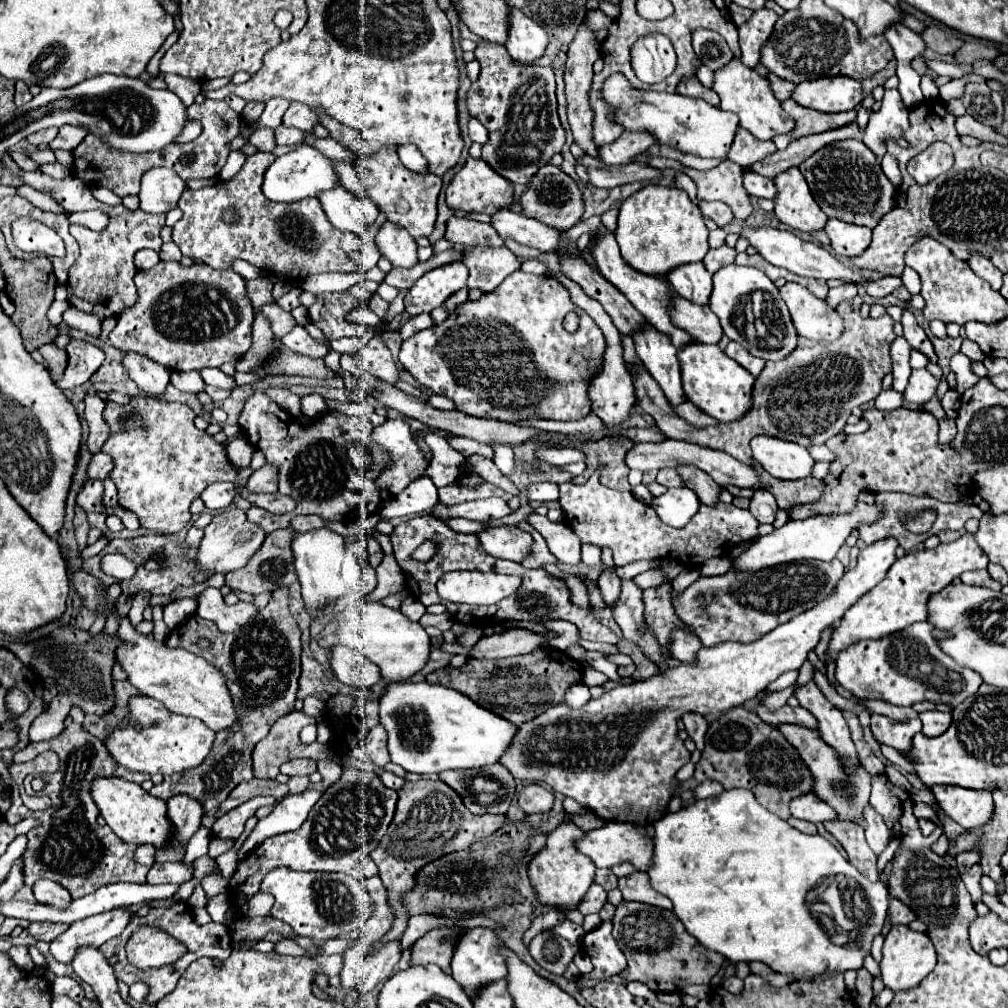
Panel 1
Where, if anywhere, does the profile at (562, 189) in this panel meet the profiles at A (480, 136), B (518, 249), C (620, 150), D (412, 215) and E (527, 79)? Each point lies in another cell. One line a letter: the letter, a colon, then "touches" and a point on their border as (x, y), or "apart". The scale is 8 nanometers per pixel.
A: apart
B: apart
C: apart
D: apart
E: touches (535, 173)

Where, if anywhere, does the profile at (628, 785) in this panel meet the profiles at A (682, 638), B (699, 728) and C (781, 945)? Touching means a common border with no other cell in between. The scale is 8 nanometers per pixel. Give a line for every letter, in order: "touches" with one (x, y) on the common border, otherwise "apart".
A: touches (694, 658)
B: touches (693, 712)
C: touches (660, 817)

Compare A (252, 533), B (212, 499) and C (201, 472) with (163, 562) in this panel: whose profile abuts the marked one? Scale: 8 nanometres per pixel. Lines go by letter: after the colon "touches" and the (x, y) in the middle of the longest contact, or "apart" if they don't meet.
A: touches (200, 568)
B: apart
C: touches (160, 533)

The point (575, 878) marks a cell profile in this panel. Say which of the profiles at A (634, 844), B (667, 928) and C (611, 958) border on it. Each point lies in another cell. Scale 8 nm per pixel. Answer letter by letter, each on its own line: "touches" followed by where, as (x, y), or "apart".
A: touches (584, 853)
B: apart
C: apart

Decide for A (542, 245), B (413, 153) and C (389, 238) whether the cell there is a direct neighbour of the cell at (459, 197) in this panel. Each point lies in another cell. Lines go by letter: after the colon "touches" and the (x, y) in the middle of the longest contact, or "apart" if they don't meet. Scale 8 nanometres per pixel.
A: touches (500, 209)
B: apart
C: apart

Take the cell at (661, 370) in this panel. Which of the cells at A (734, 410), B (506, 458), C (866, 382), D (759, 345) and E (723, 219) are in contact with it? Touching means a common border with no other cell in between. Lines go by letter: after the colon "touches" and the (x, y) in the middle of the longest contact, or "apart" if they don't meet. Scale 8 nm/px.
A: touches (681, 376)
B: apart
C: touches (658, 385)
D: apart
E: apart

